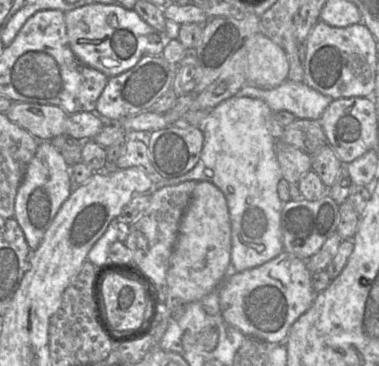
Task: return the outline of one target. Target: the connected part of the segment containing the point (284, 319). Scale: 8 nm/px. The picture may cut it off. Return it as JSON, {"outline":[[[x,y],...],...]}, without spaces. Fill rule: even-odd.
{"outline":[[[283,251],[260,266],[230,277],[220,293],[222,316],[248,338],[256,338],[271,345],[284,343],[293,323],[312,306],[316,297],[311,276],[306,260]]]}

